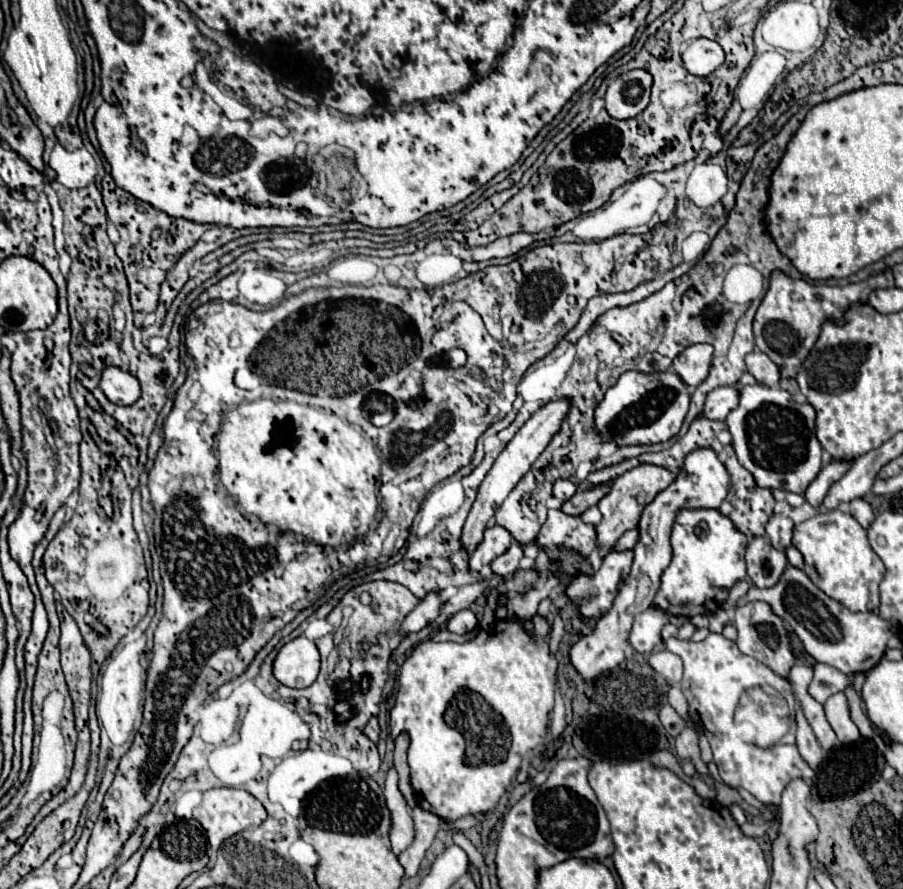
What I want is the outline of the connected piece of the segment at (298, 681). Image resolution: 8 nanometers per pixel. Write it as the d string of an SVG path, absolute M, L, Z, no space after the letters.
M304 635L282 645L274 659L274 677L286 687L308 687L316 681L318 671L320 653L316 645L308 641Z

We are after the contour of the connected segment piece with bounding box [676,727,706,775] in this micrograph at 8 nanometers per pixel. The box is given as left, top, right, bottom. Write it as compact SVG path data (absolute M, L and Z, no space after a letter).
M686 727L682 735L676 737L676 753L684 761L692 761L696 767L698 775L706 773L706 763L700 759L700 749L698 749L698 735L694 729Z

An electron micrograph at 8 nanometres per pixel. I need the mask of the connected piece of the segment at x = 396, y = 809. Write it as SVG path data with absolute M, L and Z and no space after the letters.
M394 767L386 775L384 795L386 795L386 805L390 809L390 819L392 819L392 825L390 825L392 851L400 855L414 841L414 823L412 823L410 809L406 805L406 799L398 789L398 773Z

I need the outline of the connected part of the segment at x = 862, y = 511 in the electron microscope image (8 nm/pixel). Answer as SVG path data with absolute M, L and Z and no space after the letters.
M854 499L852 503L850 503L850 515L866 529L870 523L872 523L872 519L874 519L874 513L872 513L872 507L870 507L870 503L866 501L866 499Z

